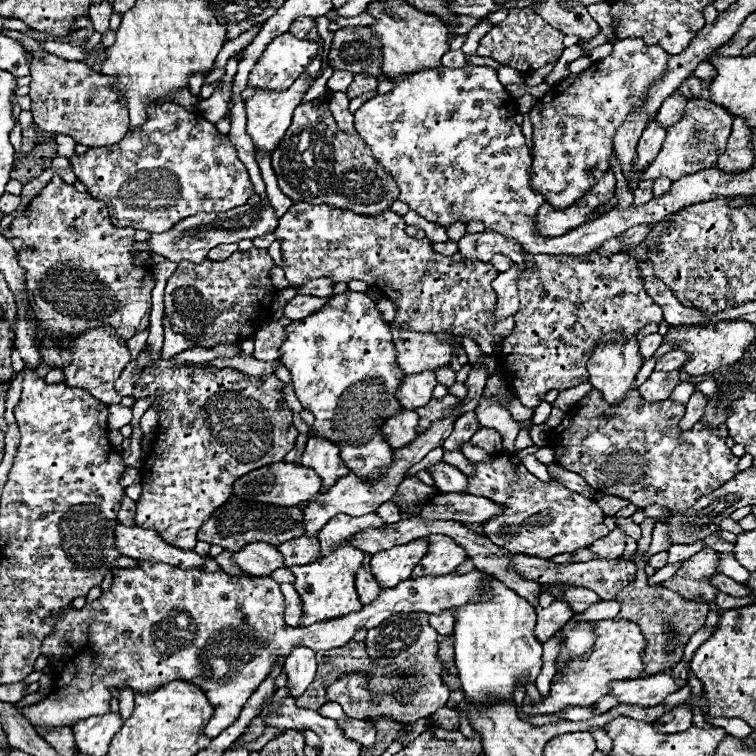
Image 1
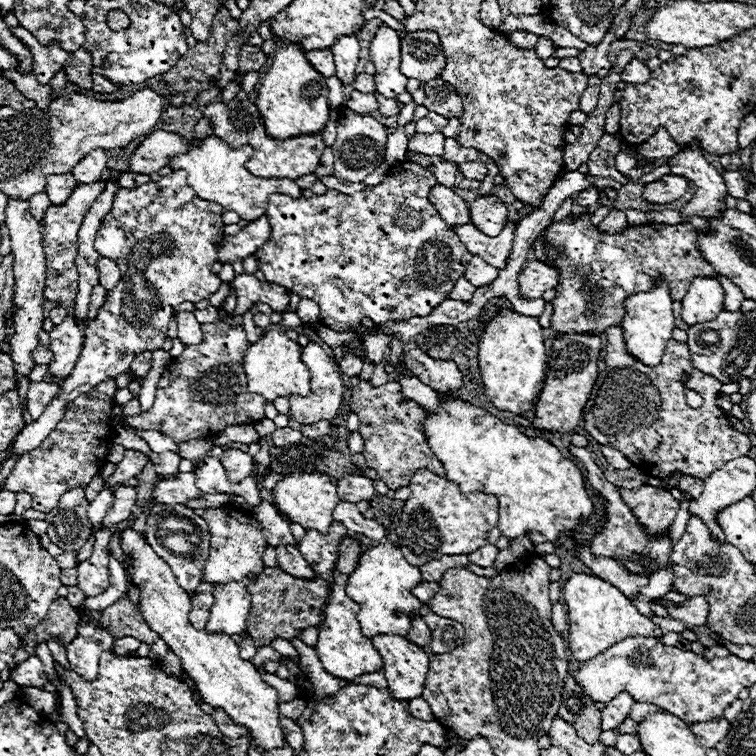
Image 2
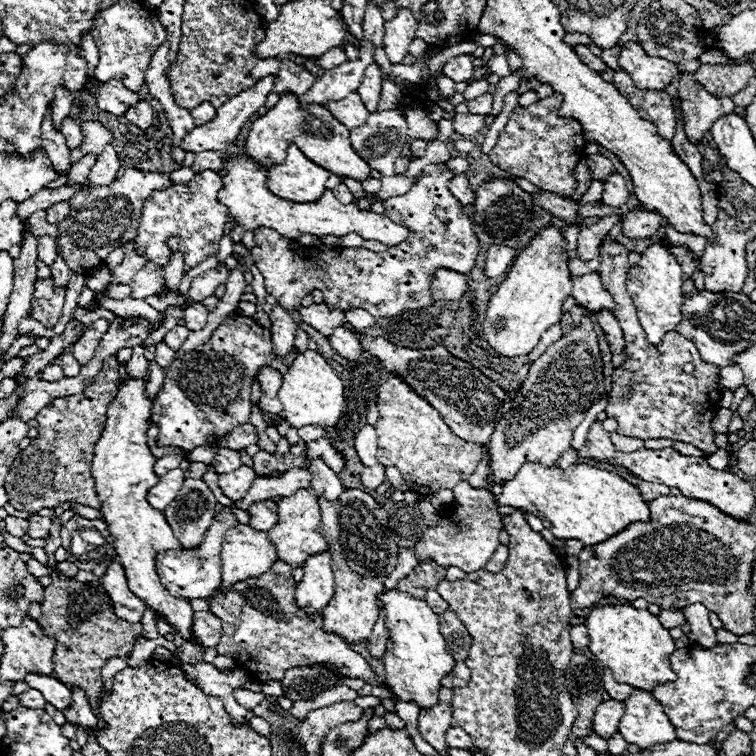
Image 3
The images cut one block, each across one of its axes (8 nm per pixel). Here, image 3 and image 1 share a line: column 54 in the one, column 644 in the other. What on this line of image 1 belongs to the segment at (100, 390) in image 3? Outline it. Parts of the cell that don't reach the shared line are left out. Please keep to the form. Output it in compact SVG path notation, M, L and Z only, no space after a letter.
M592 388L586 398L580 400L580 408L570 408L556 428L550 430L552 444L556 452L556 462L570 470L580 474L594 490L618 498L630 500L638 508L646 508L650 504L670 506L670 512L686 512L696 498L702 494L714 492L714 488L720 488L726 480L732 480L738 464L738 456L732 454L732 450L724 444L728 437L726 424L722 426L706 426L704 422L694 424L690 430L680 430L684 404L674 400L662 400L662 402L646 402L638 394L638 390L630 388L626 392L626 400L622 404L606 404L602 400L602 394Z

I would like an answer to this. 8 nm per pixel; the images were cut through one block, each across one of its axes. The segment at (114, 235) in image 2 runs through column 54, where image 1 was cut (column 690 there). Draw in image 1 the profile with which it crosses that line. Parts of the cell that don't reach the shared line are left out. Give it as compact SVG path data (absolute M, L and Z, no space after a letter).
M696 390L696 392L690 396L688 404L686 404L686 414L684 414L682 422L680 422L680 428L682 428L682 430L688 430L692 424L696 424L696 422L702 418L704 408L706 408L706 398L704 398L702 392Z

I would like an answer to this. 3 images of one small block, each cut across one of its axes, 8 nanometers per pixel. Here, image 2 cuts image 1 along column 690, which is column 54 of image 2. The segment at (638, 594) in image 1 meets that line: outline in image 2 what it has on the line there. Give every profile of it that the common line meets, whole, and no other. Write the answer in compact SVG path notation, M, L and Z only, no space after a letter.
M58 598L52 602L52 608L44 616L44 620L34 626L36 642L48 640L50 636L60 636L64 640L64 646L68 646L76 636L78 622L80 622L78 610L72 608L66 598Z

